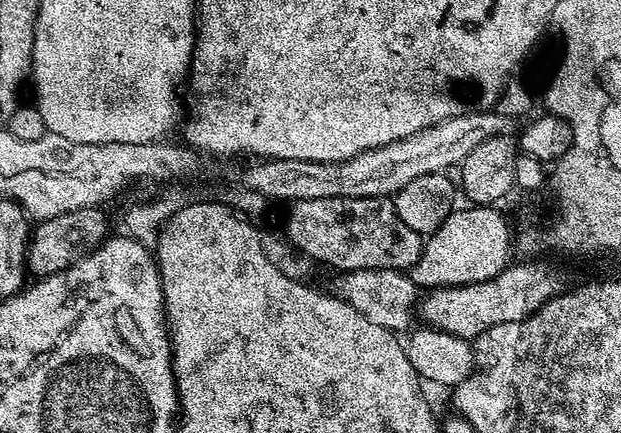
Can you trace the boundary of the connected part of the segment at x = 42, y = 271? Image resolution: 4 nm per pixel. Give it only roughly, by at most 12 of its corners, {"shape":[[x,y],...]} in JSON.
{"shape":[[102,206],[41,219],[26,247],[35,279],[66,270],[101,246]]}

